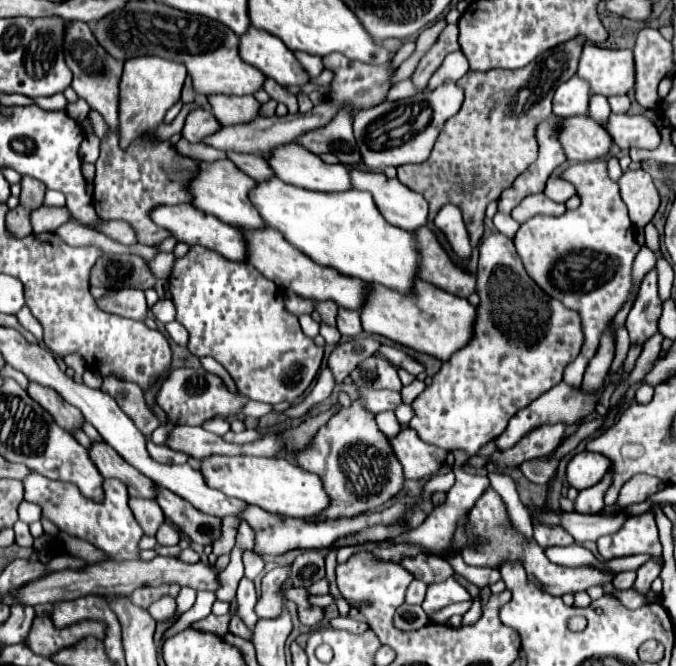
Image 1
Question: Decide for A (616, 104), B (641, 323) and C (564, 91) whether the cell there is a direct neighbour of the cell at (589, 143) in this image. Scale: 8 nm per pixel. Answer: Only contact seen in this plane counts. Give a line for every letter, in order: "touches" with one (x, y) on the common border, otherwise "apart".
A: apart
B: apart
C: touches (574, 116)

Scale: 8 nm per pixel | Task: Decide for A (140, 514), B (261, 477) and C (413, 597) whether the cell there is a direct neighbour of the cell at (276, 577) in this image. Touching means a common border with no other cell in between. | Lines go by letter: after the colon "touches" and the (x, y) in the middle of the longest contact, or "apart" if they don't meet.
A: apart
B: apart
C: apart

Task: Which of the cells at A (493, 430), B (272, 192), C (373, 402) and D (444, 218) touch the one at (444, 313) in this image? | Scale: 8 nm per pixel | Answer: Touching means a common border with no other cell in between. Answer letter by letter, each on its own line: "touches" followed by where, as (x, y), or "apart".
A: touches (468, 340)
B: touches (395, 289)
C: apart
D: apart

